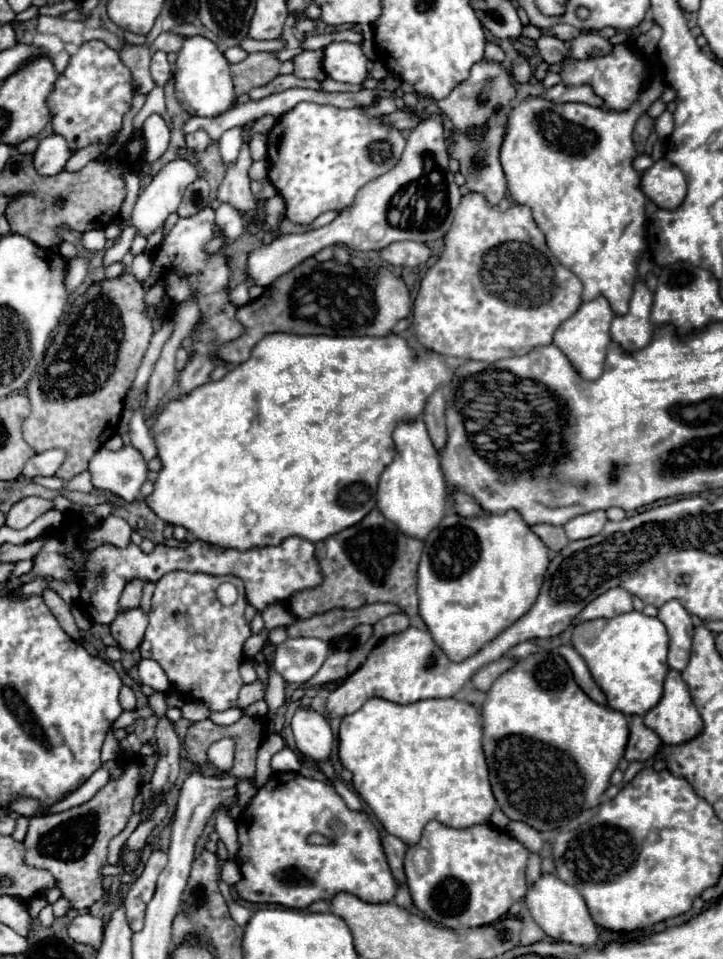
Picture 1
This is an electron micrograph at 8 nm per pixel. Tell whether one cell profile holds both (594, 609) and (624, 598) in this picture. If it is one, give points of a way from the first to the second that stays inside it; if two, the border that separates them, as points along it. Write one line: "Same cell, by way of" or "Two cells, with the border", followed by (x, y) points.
Same cell, by way of (604, 605)

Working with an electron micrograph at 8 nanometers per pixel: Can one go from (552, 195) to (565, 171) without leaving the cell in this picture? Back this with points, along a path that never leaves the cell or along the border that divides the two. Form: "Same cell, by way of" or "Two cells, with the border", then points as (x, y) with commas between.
Same cell, by way of (558, 194)

